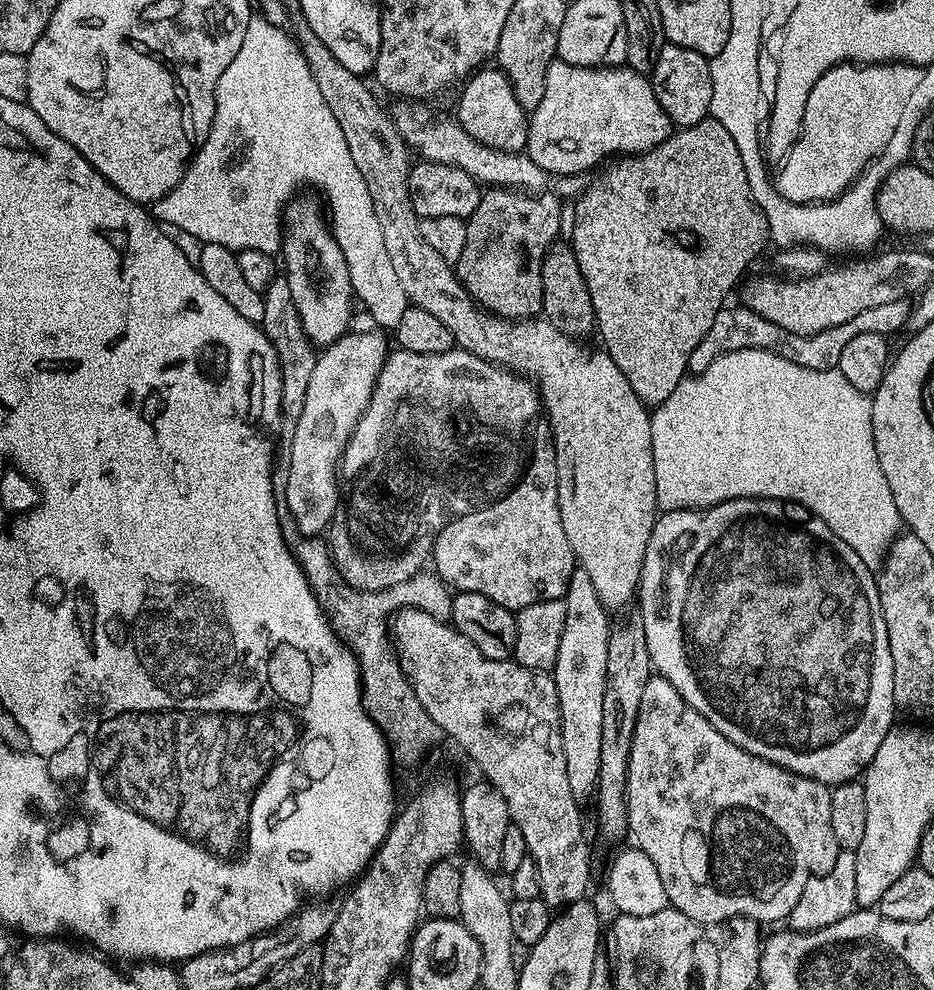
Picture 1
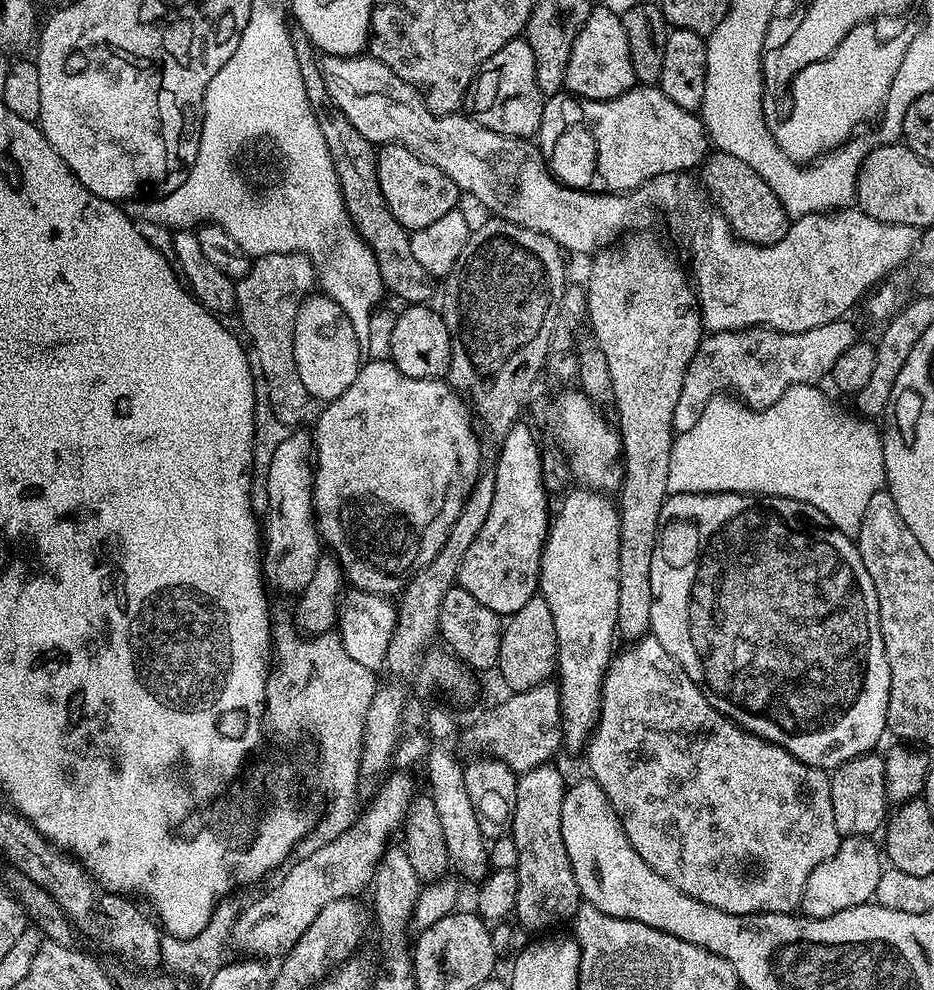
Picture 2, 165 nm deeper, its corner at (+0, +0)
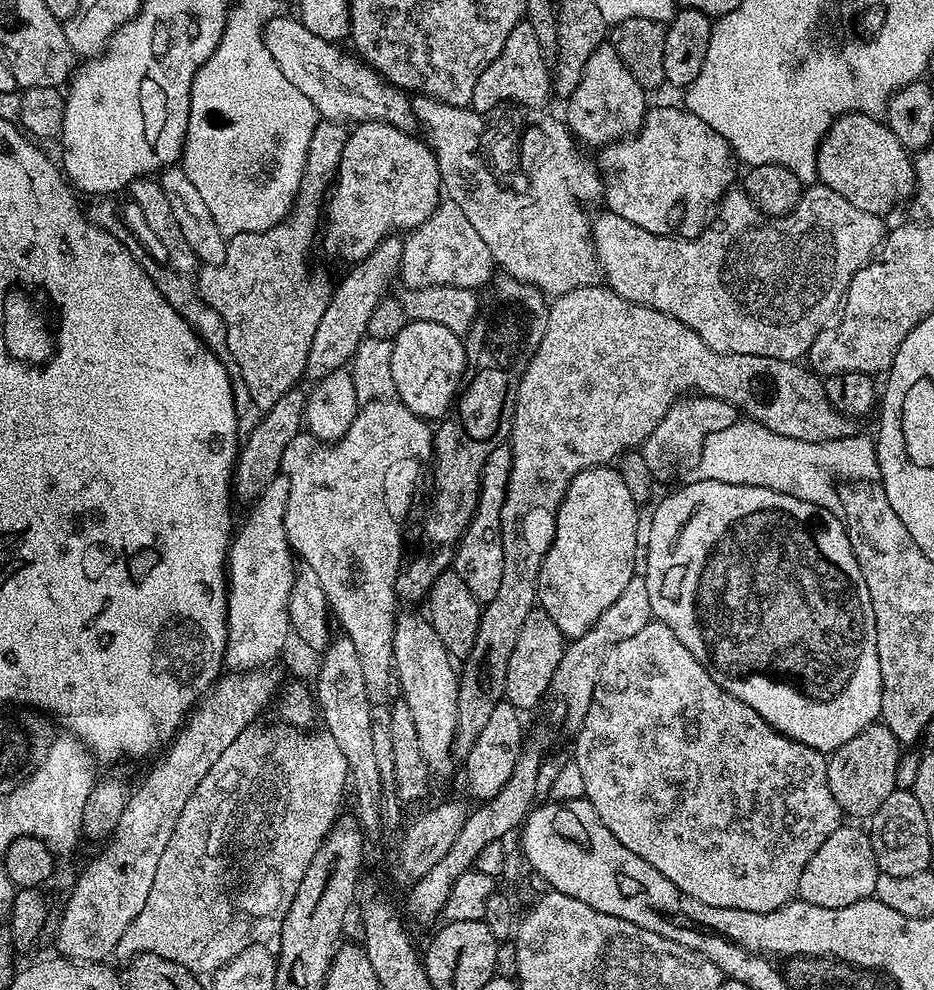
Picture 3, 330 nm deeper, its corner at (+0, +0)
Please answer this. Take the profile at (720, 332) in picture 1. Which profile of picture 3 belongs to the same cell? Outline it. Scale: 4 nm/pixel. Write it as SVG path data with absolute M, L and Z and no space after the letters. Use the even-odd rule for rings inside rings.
M689 394L677 400L668 411L666 418L658 422L654 434L646 438L642 445L642 455L656 482L672 480L683 472L691 473L700 461L702 446L710 434L726 430L726 426L737 423L738 410L730 402L713 396Z

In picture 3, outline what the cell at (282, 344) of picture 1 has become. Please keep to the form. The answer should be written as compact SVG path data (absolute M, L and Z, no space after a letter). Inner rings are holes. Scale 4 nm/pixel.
M321 119L314 130L314 138L310 138L310 150L306 158L306 170L302 174L302 182L300 183L298 194L296 195L296 202L293 204L288 217L278 226L274 226L270 230L243 232L242 234L231 237L225 246L225 261L222 262L221 265L203 265L194 280L196 287L199 289L201 299L216 310L218 314L221 315L223 322L225 322L223 328L223 343L227 345L227 355L236 363L236 366L234 366L235 371L240 373L242 378L246 380L247 389L250 390L250 395L254 398L254 405L262 410L272 408L285 394L293 391L293 389L299 385L296 383L298 383L300 379L302 381L305 379L308 371L310 346L314 342L314 330L318 330L318 322L322 322L322 314L326 314L326 306L332 297L333 281L328 281L324 276L312 276L308 280L308 255L312 252L312 243L314 243L315 240L317 243L318 240L318 229L322 224L322 209L325 207L326 197L335 181L336 171L338 170L340 159L342 158L342 146L348 141L348 133L349 129L345 127L341 121Z

